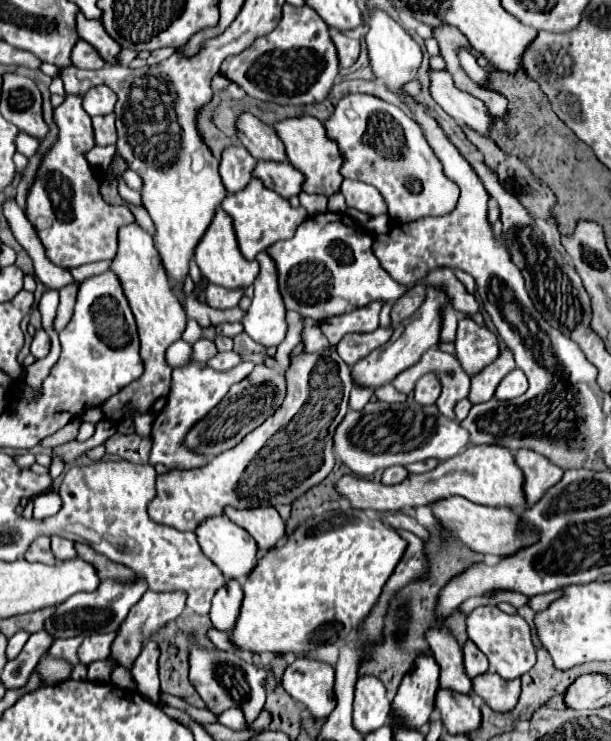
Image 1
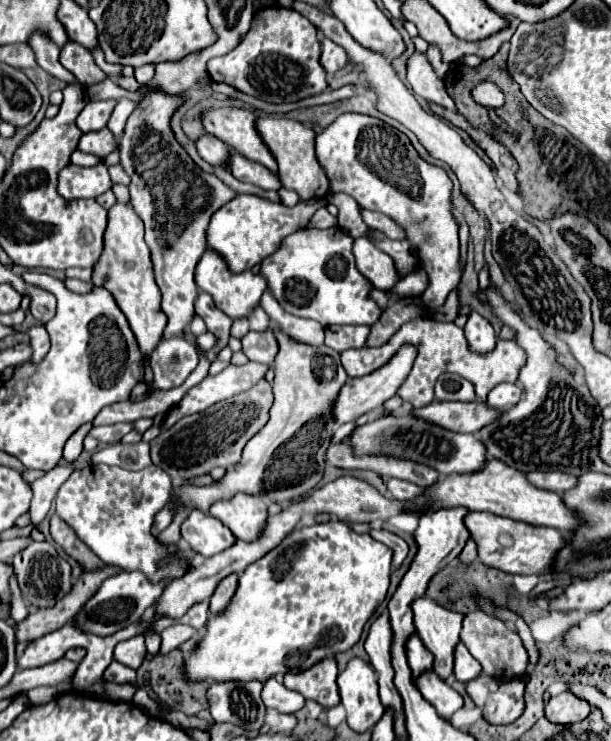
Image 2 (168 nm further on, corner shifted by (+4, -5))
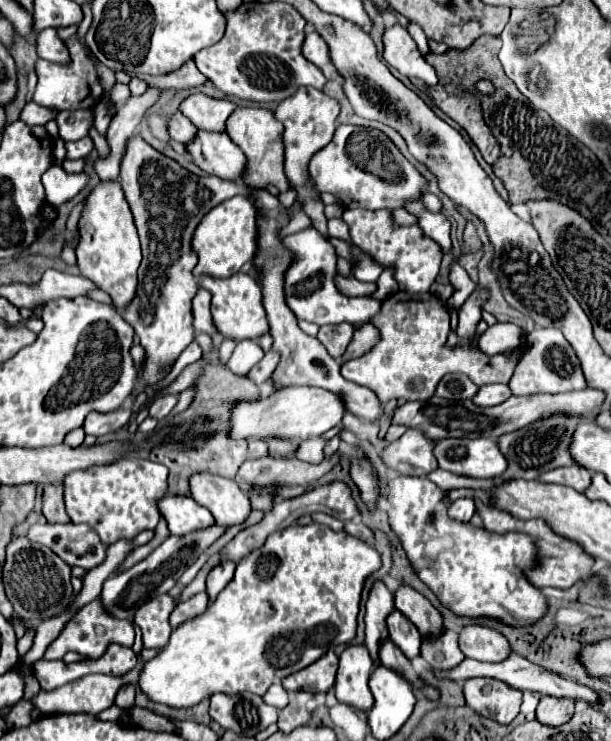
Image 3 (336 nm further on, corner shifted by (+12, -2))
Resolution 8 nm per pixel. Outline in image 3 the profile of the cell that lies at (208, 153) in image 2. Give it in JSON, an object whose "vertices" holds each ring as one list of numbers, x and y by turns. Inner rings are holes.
{"vertices":[[174,113,170,117,170,121,166,123,166,129,168,129,168,135,170,139,174,141,180,141,180,143,188,143,194,135,196,135,196,127,192,125,192,121,188,121,182,113]]}

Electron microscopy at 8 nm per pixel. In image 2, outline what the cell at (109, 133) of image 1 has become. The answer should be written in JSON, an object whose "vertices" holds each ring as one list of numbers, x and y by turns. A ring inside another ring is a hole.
{"vertices":[[102,128,100,132,88,132,88,134,82,134,78,150,106,158,110,152,116,150,116,138,108,128]]}

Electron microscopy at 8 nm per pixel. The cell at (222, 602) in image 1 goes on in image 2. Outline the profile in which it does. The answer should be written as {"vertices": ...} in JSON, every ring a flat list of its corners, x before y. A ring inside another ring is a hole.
{"vertices":[[230,574,228,578,224,578,210,598,210,614,218,616,220,612,224,612,224,608,230,604,232,596,236,594,236,588,238,588,238,574]]}

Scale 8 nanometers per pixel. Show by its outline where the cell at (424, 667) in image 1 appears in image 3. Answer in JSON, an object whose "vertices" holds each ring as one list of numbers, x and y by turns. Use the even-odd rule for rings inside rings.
{"vertices":[[394,609,388,619,388,635,390,639,402,649,402,653,408,659,414,659,416,655,420,655,420,643,422,643,422,635,420,631,412,625,412,621,408,621,398,609]]}

